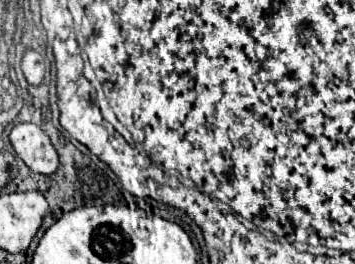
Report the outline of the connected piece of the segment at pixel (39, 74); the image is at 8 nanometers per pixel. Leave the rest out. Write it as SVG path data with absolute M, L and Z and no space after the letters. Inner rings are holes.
M27 50L25 56L23 56L23 62L21 62L21 68L23 68L23 74L29 82L29 86L39 86L45 78L45 62L43 62L43 56L35 50Z

